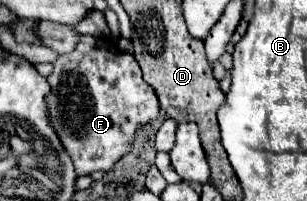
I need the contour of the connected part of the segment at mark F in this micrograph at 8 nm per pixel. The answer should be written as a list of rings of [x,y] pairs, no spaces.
[[[79,36],[79,42],[73,52],[61,54],[53,62],[53,72],[47,76],[51,92],[47,94],[45,106],[49,114],[49,122],[57,132],[65,152],[71,156],[77,176],[87,176],[95,170],[109,170],[115,158],[123,156],[133,142],[133,134],[139,126],[155,120],[159,116],[159,102],[149,84],[141,78],[141,68],[133,54],[127,54],[117,48],[117,44],[109,38],[97,36]]]

